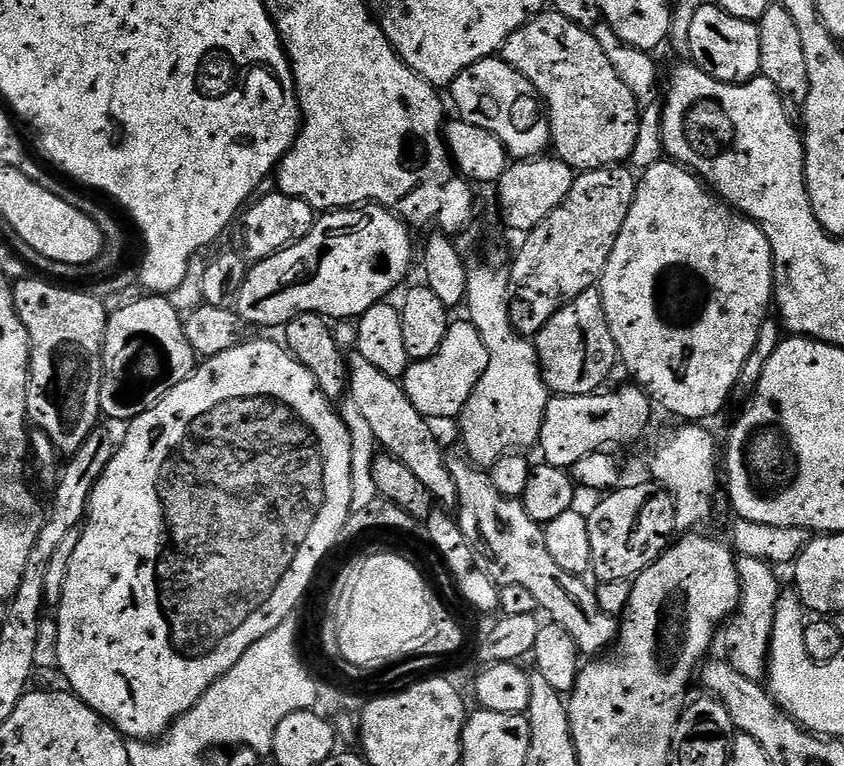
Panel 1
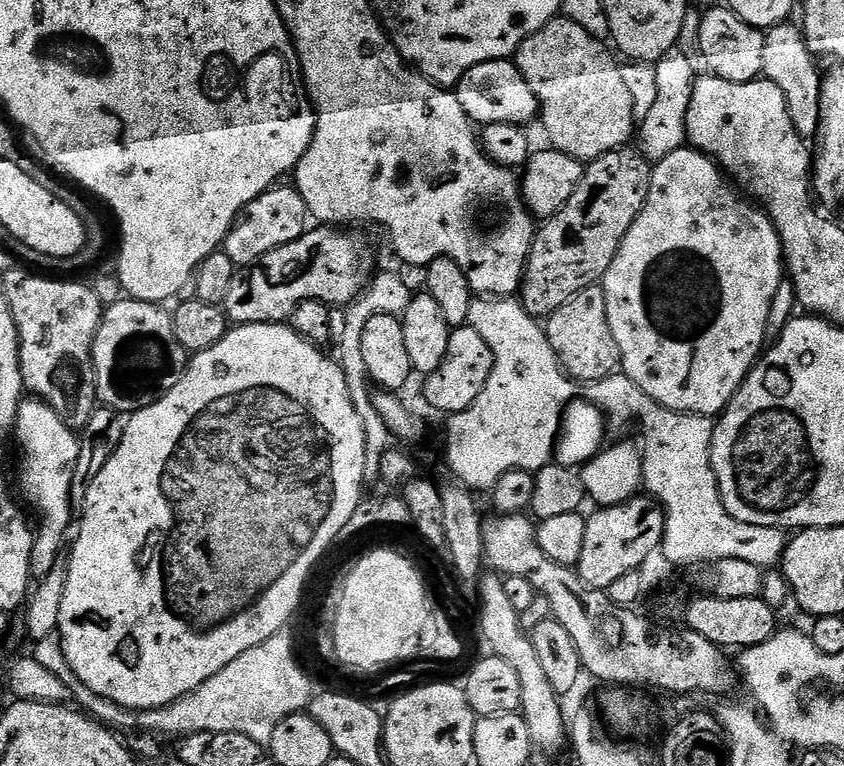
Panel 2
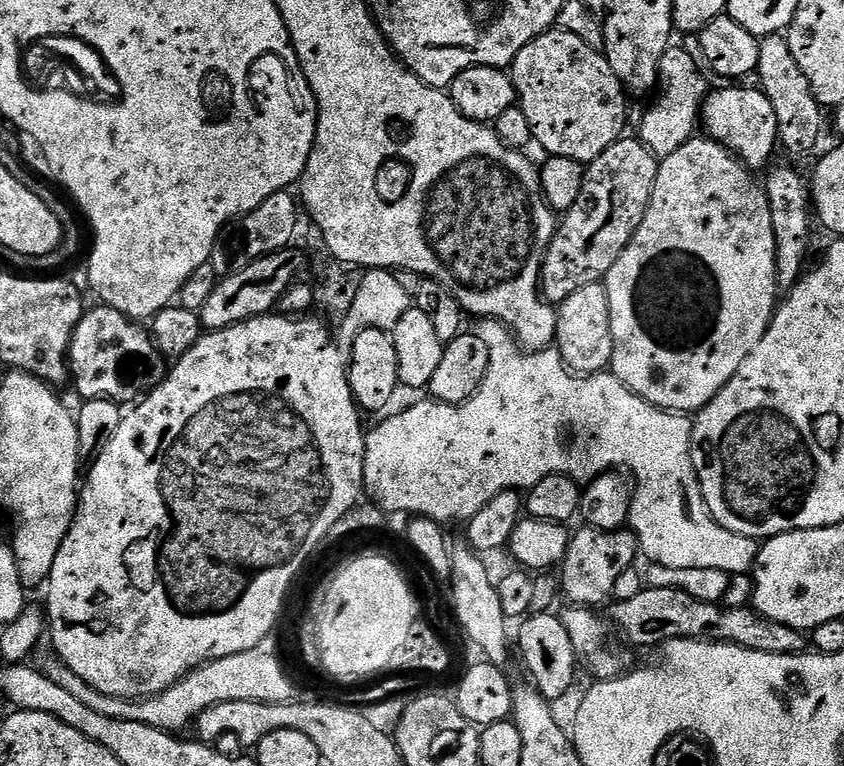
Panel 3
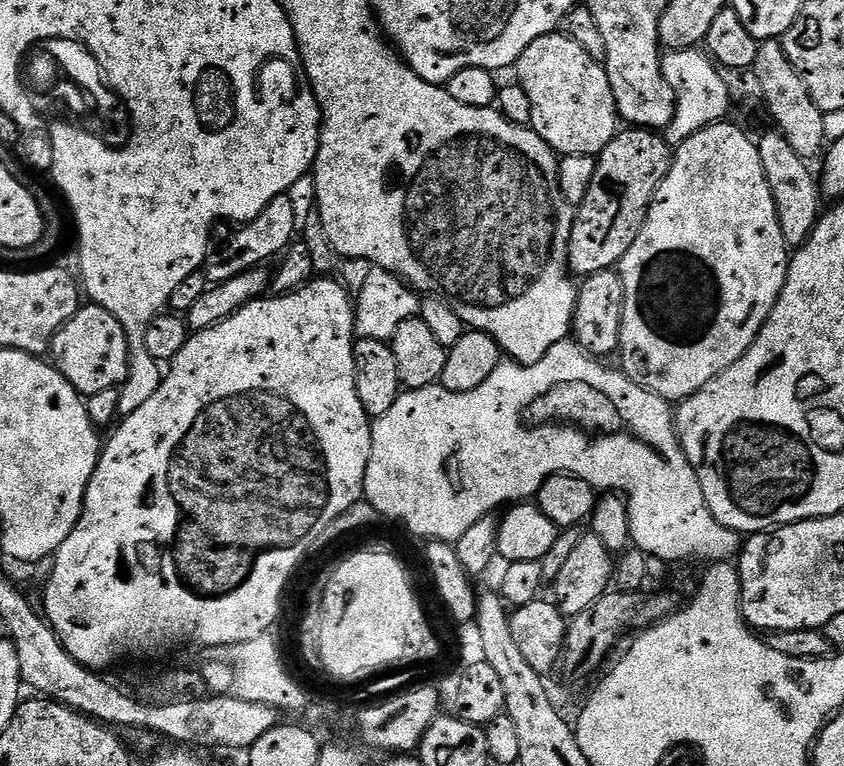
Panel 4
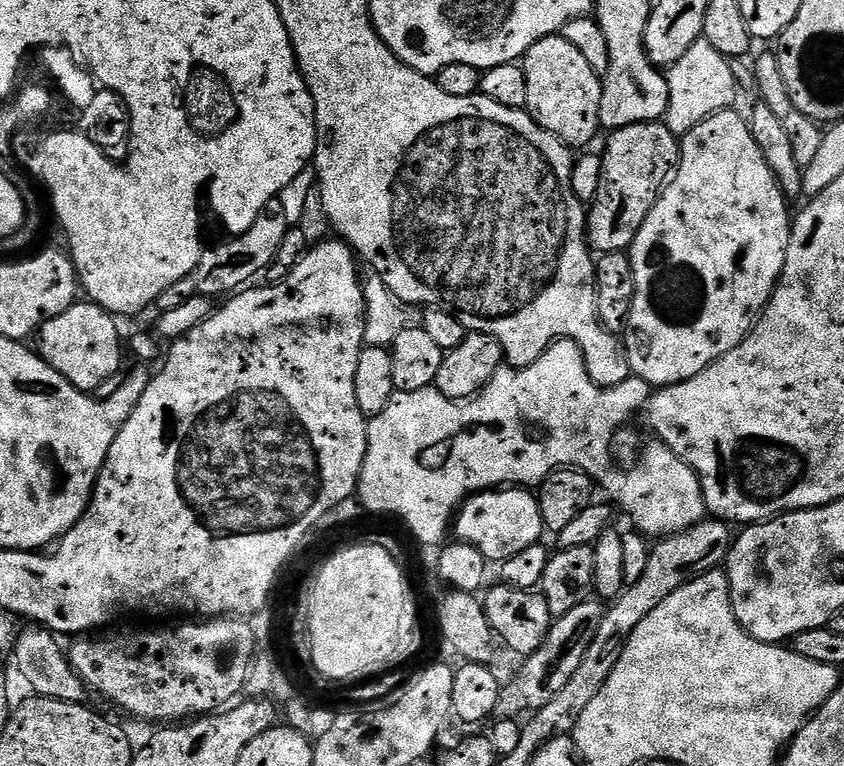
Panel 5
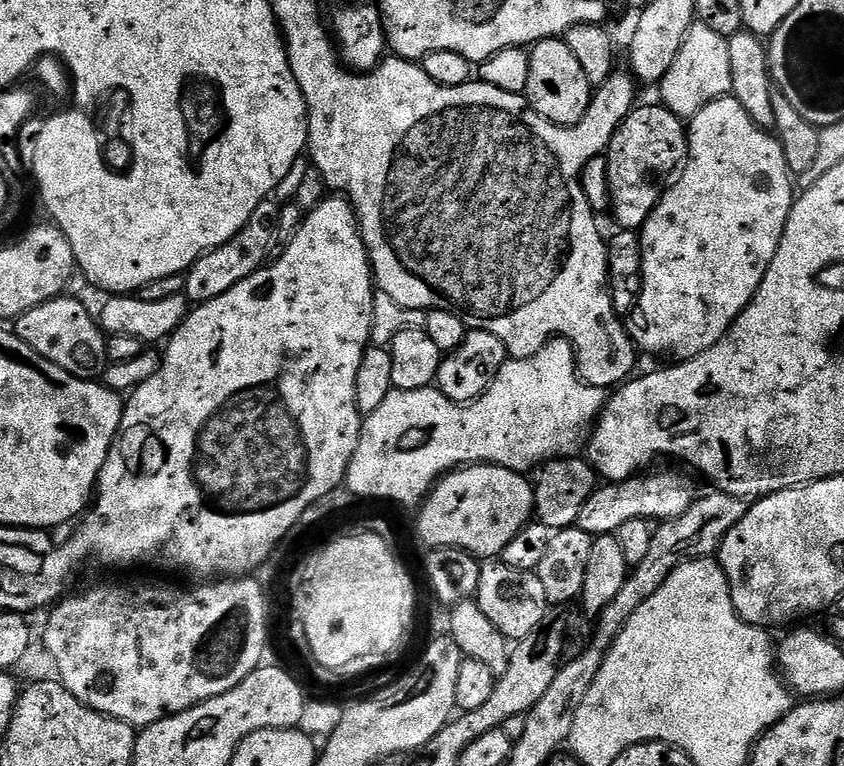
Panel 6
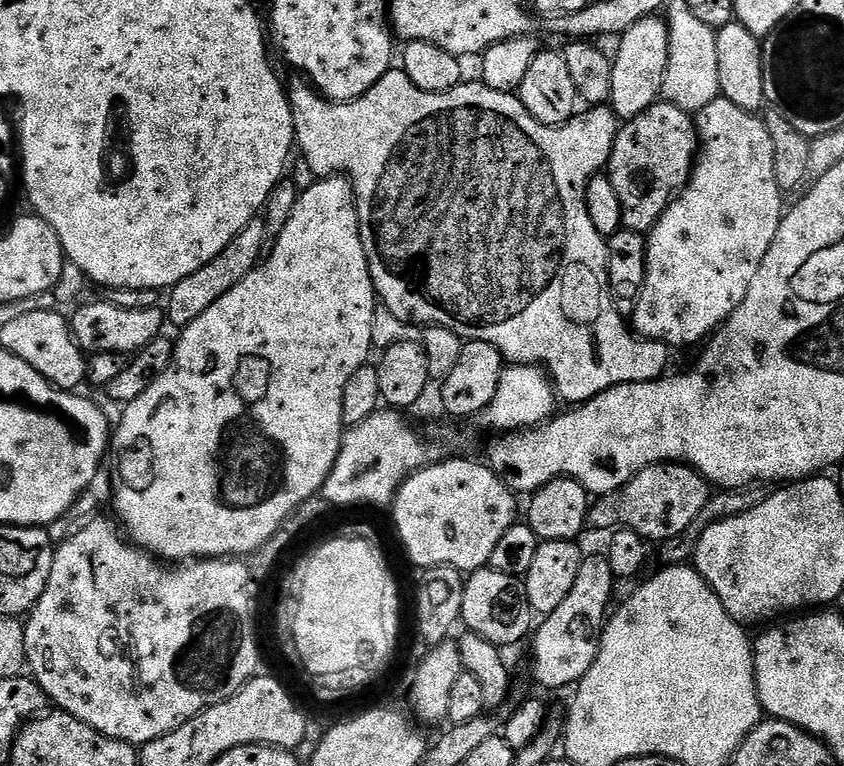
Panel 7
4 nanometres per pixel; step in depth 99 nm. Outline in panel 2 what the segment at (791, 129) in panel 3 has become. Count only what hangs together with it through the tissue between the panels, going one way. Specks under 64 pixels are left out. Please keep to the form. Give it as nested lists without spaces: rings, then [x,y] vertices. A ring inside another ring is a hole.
[[[792,22],[776,24],[764,32],[764,45],[762,46],[763,75],[782,94],[788,103],[790,122],[794,122],[794,130],[801,140],[808,142],[815,137],[820,121],[820,81],[822,72],[816,69],[817,61],[806,46],[806,38],[799,27]]]

